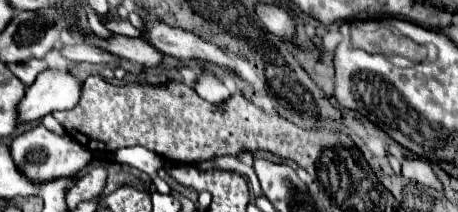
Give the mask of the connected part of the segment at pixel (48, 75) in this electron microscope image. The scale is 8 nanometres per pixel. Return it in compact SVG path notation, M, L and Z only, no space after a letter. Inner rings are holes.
M46 70L18 102L18 122L28 124L54 110L70 110L80 96L80 82L70 72Z

